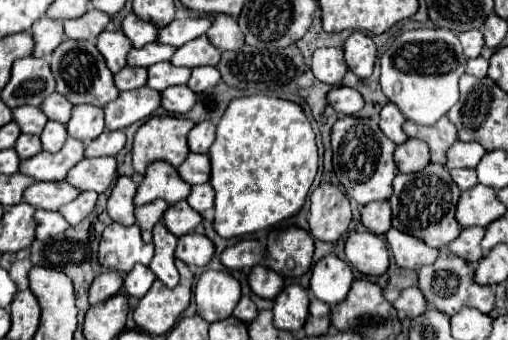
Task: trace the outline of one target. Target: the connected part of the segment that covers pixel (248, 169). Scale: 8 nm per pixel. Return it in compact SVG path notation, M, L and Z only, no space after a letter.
M251 95L233 99L217 125L217 139L209 149L211 159L211 179L215 189L215 231L225 237L247 235L243 231L261 231L283 219L293 217L303 207L311 183L317 173L317 143L315 133L303 113L303 109L291 101Z

